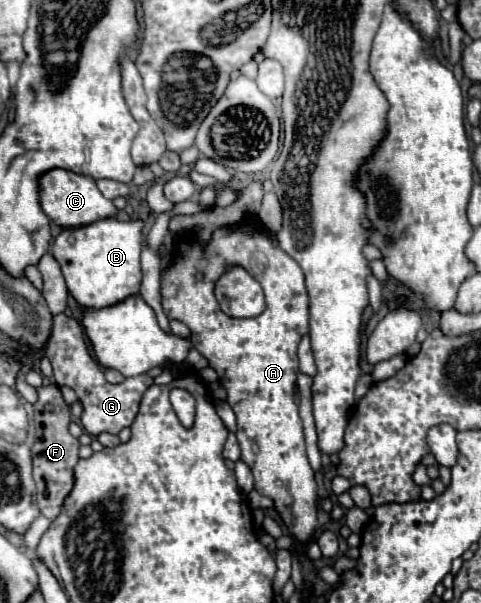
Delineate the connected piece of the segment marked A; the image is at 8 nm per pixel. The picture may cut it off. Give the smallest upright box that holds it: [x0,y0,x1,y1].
[162,224,318,544]

